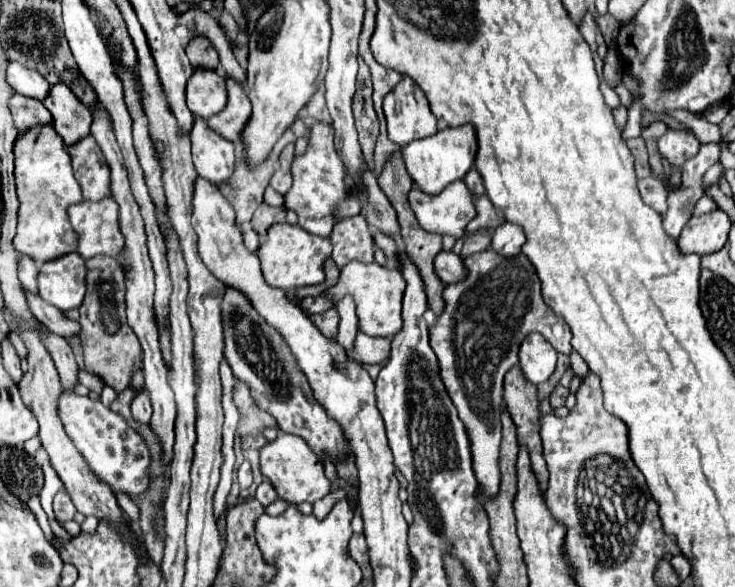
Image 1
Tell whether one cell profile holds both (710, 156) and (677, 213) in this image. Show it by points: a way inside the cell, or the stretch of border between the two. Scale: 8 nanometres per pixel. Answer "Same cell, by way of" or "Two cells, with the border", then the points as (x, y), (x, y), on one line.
Same cell, by way of (696, 176), (684, 210)

